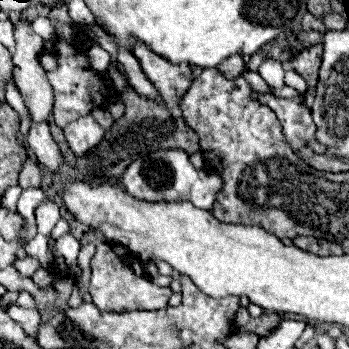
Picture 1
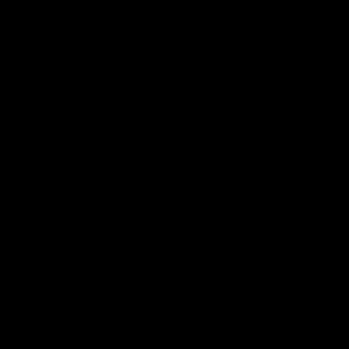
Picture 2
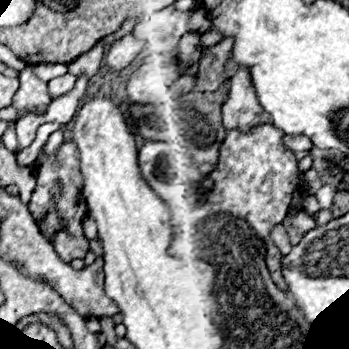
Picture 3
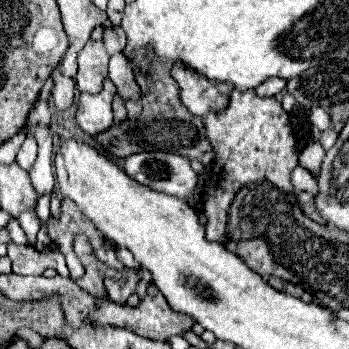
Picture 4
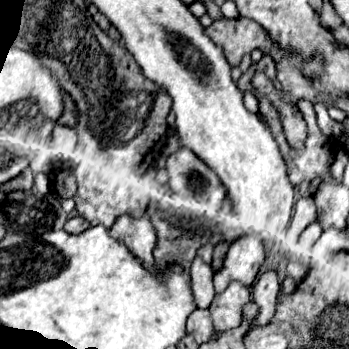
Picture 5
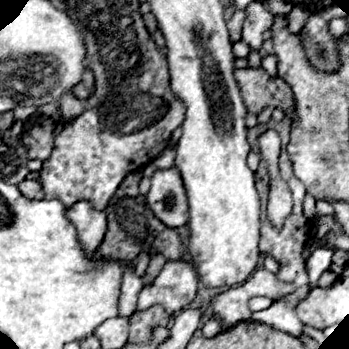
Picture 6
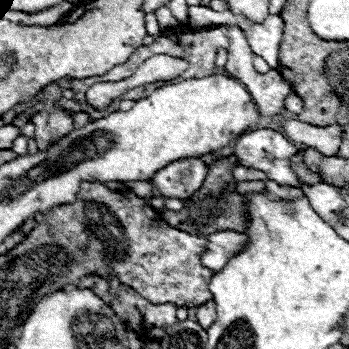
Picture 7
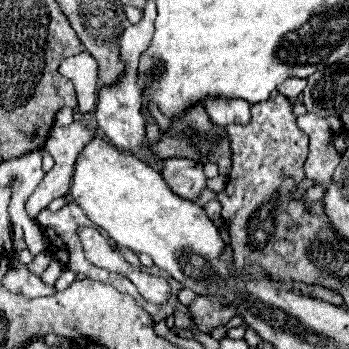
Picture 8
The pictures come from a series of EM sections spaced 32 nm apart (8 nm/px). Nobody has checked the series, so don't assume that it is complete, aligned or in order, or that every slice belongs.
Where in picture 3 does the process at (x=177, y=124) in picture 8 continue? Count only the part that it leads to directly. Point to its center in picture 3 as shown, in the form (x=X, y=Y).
(x=194, y=120)

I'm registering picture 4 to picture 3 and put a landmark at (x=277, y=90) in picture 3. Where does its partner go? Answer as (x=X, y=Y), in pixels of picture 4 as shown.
(x=218, y=56)

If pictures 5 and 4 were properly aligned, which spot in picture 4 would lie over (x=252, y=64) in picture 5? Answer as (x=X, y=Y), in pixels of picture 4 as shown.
(x=134, y=294)

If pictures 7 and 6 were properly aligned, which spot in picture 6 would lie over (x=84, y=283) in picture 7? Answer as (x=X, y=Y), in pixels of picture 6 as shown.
(x=90, y=79)

